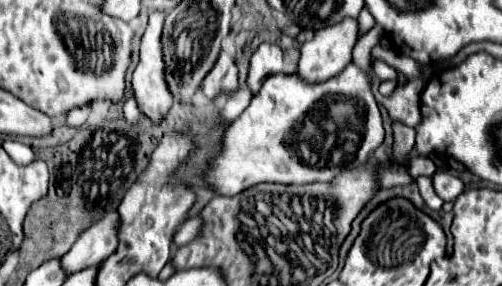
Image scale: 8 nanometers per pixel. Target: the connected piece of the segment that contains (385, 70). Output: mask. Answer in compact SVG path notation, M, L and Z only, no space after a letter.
M377 61L375 75L379 77L379 81L397 81L397 71L393 67L389 67L387 63L383 63L383 61Z

